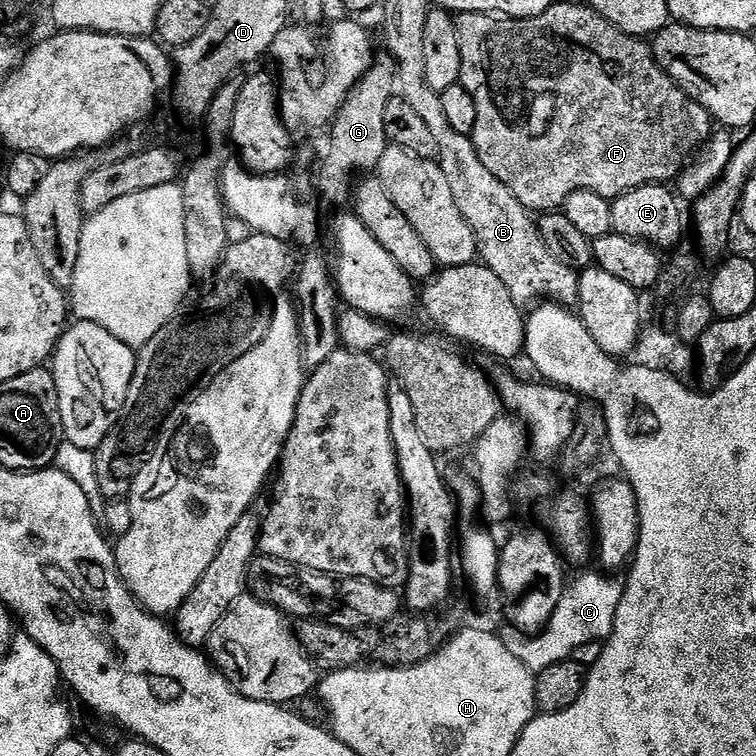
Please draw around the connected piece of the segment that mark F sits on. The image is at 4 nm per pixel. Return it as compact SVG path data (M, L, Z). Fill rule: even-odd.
M554 2L542 14L525 20L497 18L486 12L462 12L455 17L455 21L458 50L461 54L459 83L474 100L474 110L477 111L471 134L474 150L478 152L478 158L482 158L486 170L490 170L490 174L494 174L494 178L498 178L498 182L502 182L502 186L506 186L510 194L514 194L514 198L518 198L518 202L522 202L522 206L526 206L533 214L563 209L568 196L575 191L596 192L612 202L632 188L675 181L698 146L703 145L714 131L714 121L707 110L691 100L684 90L664 73L651 47L641 37L618 30L618 26L602 18L602 14L598 14L587 3Z

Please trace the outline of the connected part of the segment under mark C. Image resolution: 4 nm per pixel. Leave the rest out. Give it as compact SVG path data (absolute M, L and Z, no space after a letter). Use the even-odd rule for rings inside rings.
M596 572L580 574L565 585L563 596L559 599L551 620L535 636L526 636L509 624L504 626L503 631L499 631L498 635L506 650L532 673L537 674L556 663L571 659L574 650L589 642L607 641L613 632L614 618L617 617L622 594L625 593L626 578L620 574Z

